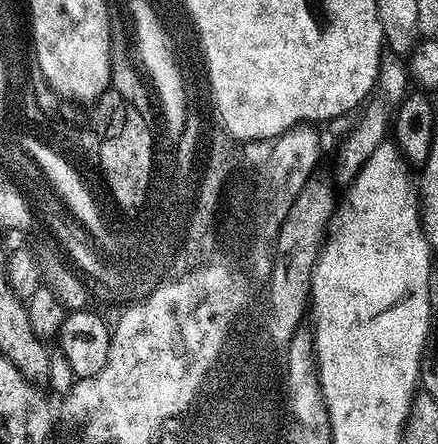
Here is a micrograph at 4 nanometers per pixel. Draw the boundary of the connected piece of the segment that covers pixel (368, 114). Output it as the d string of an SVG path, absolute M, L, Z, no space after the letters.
M383 53L382 63L378 65L377 83L368 101L357 115L358 123L351 128L350 135L343 140L342 147L338 150L338 163L334 166L334 174L342 184L353 182L358 169L366 163L368 156L372 156L372 152L376 152L376 148L380 148L380 144L387 141L392 130L392 115L408 93L406 78L408 80L407 63L399 55Z

